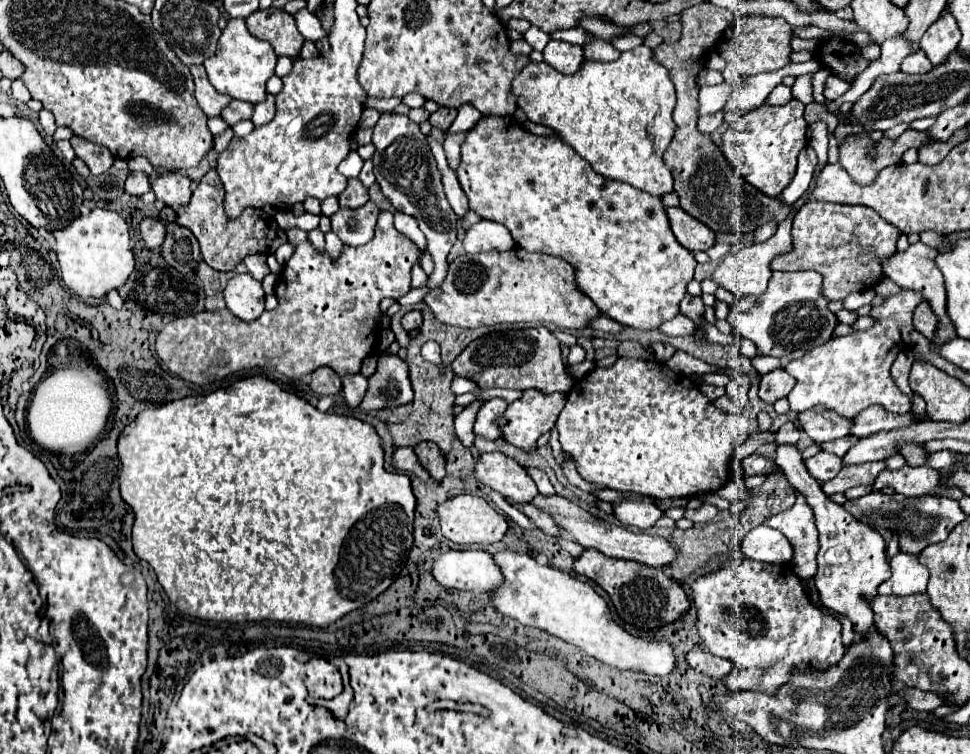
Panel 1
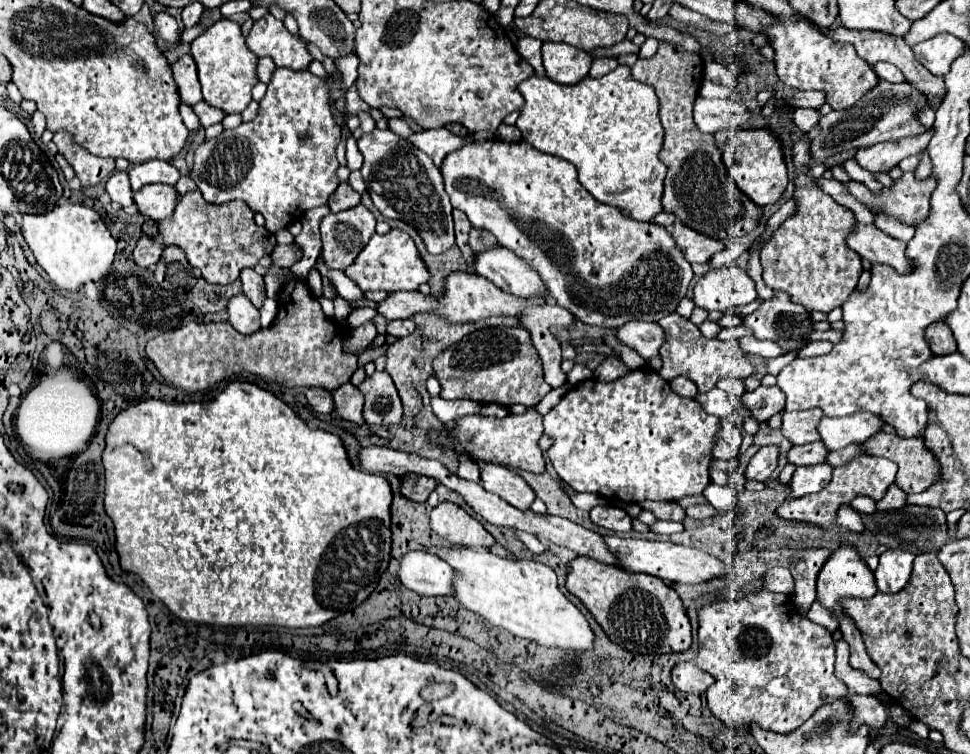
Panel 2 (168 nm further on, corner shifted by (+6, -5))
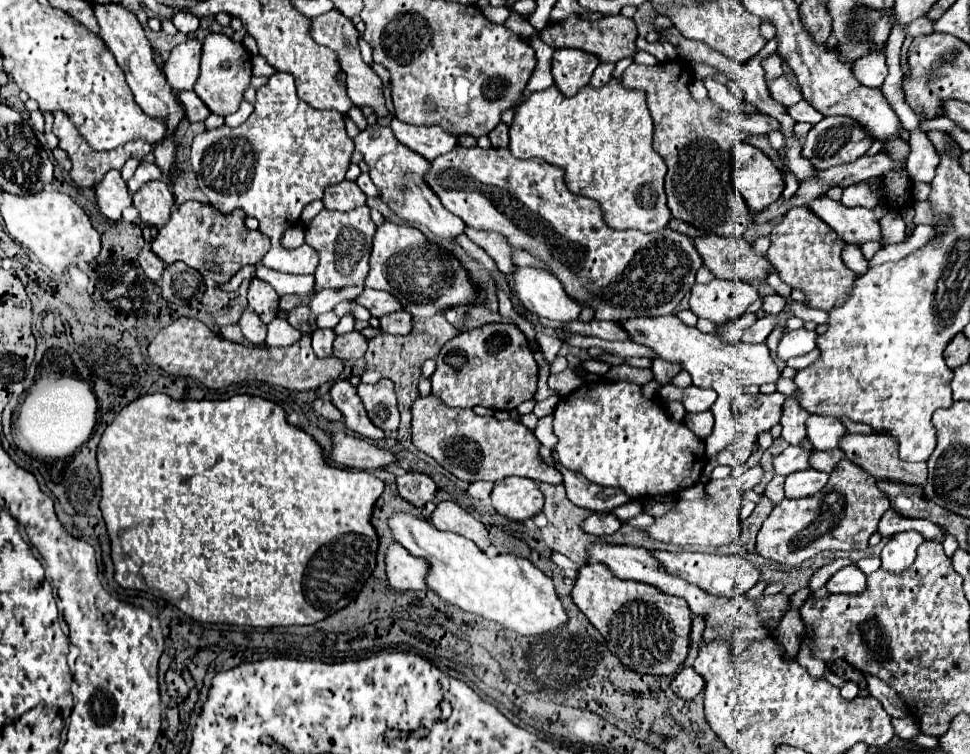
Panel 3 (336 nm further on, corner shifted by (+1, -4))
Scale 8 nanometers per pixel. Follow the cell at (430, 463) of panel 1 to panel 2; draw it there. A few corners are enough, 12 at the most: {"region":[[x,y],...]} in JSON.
{"region":[[421,475],[401,477],[401,495],[427,501],[437,481]]}

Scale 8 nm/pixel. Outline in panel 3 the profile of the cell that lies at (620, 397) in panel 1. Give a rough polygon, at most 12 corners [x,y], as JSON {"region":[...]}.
{"region":[[592,380],[554,410],[554,452],[646,500],[700,482],[704,440],[662,398]]}

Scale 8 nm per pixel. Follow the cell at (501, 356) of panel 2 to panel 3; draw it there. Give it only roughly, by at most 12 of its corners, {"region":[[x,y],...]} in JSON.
{"region":[[516,324],[460,332],[436,356],[446,406],[510,412],[538,364]]}

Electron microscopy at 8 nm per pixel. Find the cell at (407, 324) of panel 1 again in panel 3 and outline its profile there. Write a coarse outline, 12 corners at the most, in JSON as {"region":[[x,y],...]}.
{"region":[[404,310],[382,316],[380,330],[406,336],[412,316]]}

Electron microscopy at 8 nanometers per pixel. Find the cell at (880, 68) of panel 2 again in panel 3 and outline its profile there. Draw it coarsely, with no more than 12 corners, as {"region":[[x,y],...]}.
{"region":[[866,54],[854,62],[854,76],[880,88],[888,74],[882,54]]}

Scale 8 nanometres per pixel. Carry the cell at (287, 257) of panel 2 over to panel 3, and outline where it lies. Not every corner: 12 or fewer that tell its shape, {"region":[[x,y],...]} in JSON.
{"region":[[276,72],[238,128],[192,142],[202,192],[272,240],[266,268],[314,274],[282,246],[354,152],[344,116]]}

